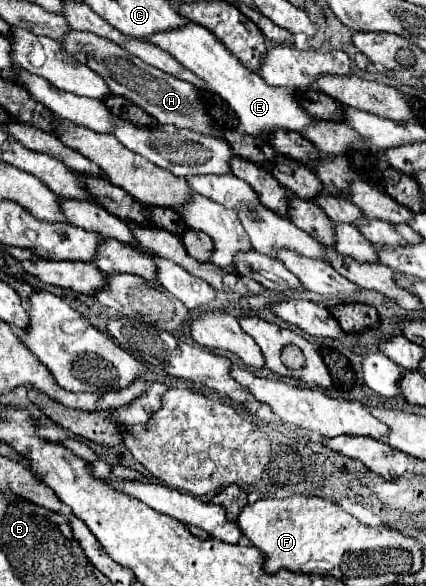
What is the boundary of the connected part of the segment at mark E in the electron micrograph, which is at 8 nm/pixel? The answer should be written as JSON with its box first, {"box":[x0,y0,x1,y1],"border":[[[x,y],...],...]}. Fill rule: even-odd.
{"box":[147,22,313,136],"border":[[[187,22],[185,26],[167,32],[157,32],[147,42],[169,52],[187,70],[197,74],[207,84],[209,90],[219,94],[229,104],[229,108],[237,114],[239,130],[245,134],[265,136],[269,130],[277,130],[277,128],[301,132],[309,122],[313,122],[313,118],[305,114],[303,106],[297,102],[295,90],[273,88],[265,84],[265,80],[257,72],[251,72],[247,66],[243,66],[207,28],[199,24]]]}

